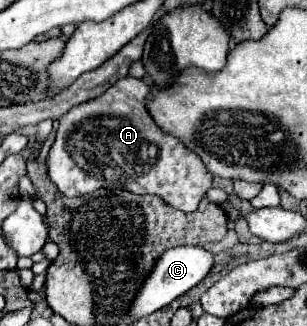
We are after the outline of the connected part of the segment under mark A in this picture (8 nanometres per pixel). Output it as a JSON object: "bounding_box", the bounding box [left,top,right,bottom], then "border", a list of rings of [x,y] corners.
{"bounding_box":[47,77,213,213],"border":[[[123,77],[115,85],[111,85],[103,95],[75,105],[71,111],[59,117],[59,129],[55,143],[51,145],[47,167],[51,181],[59,187],[59,191],[67,197],[79,197],[85,193],[93,193],[101,187],[105,189],[127,189],[139,195],[159,195],[167,205],[191,213],[197,209],[203,195],[213,187],[213,175],[207,173],[201,159],[183,147],[175,137],[163,133],[155,121],[151,119],[145,97],[149,95],[149,85],[143,79]]]}

